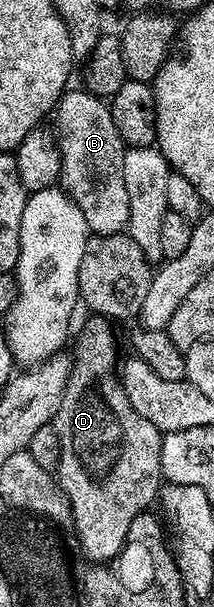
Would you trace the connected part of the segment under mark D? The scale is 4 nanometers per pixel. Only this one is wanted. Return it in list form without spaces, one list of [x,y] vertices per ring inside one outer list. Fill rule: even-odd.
[[[90,316],[90,319],[83,324],[82,331],[79,332],[78,339],[74,342],[74,350],[72,349],[72,365],[68,376],[68,384],[64,388],[64,396],[60,400],[52,423],[60,436],[60,444],[62,445],[60,448],[60,464],[56,471],[56,481],[62,493],[70,501],[70,515],[74,521],[77,545],[80,547],[81,553],[83,555],[86,553],[91,558],[89,561],[94,564],[109,563],[110,559],[115,558],[121,552],[123,544],[126,543],[128,528],[132,528],[132,520],[136,520],[136,516],[147,513],[153,507],[150,506],[153,502],[155,505],[156,499],[160,494],[160,487],[164,482],[162,477],[162,440],[164,435],[161,430],[156,428],[156,424],[144,420],[144,416],[140,416],[140,412],[136,412],[136,408],[132,408],[128,396],[122,390],[122,383],[116,373],[120,366],[118,342],[114,339],[114,330],[110,326],[113,326],[111,319],[101,316]]]

